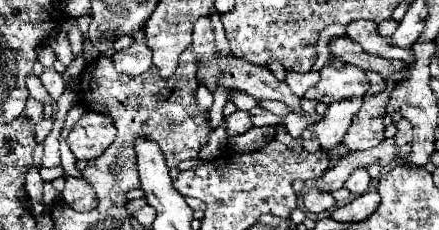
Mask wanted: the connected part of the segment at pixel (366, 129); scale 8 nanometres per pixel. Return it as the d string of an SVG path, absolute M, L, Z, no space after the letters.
M407 69L407 73L405 71L393 73L387 79L387 87L383 93L363 97L365 99L363 107L353 115L353 123L347 129L341 145L345 145L349 151L365 151L385 139L385 135L383 135L385 107L387 107L387 101L391 97L391 91L395 89L395 85L405 79L409 79L409 69Z

